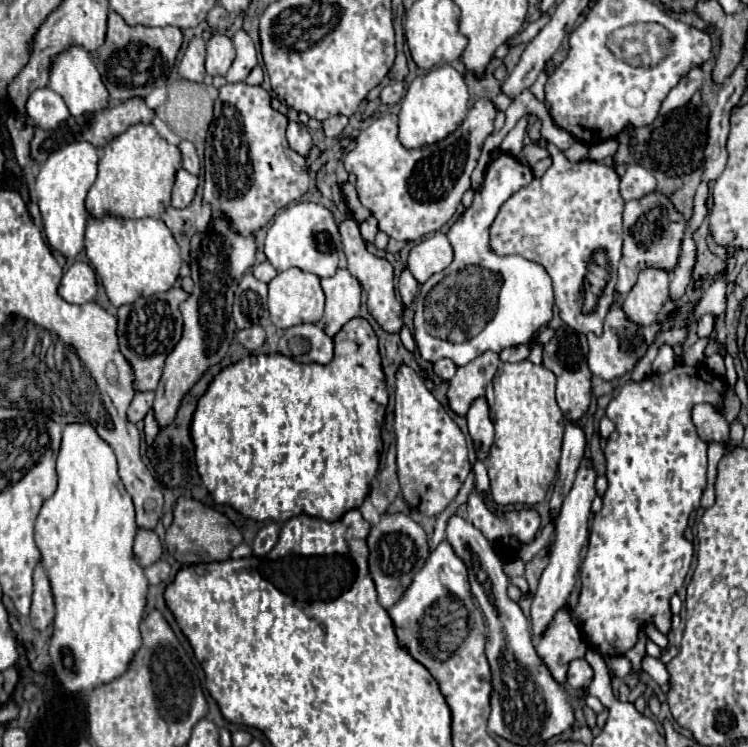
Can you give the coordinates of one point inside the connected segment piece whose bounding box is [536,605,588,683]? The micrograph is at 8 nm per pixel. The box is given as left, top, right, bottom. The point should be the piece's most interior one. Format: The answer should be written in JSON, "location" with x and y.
{"location":[562,642]}

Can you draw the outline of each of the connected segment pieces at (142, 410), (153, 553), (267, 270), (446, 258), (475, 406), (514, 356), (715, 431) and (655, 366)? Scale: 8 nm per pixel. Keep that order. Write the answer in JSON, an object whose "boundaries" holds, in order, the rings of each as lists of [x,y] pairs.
{"boundaries":[[[[142,391],[142,393],[136,393],[136,397],[132,399],[132,405],[128,409],[128,415],[130,415],[130,421],[132,423],[138,423],[146,417],[146,413],[152,409],[152,403],[154,403],[154,391]]],[[[138,529],[136,541],[134,541],[134,555],[136,555],[136,561],[142,569],[156,563],[162,557],[162,545],[160,545],[158,535],[154,531]]],[[[264,261],[264,263],[260,263],[260,265],[254,267],[254,277],[260,279],[260,281],[264,281],[264,283],[270,283],[276,277],[276,273],[278,271],[268,261]]],[[[438,231],[410,251],[408,269],[414,275],[414,279],[422,285],[434,273],[444,271],[452,263],[452,259],[454,259],[454,251],[450,241],[442,231]]],[[[484,397],[474,399],[474,403],[470,405],[470,409],[466,413],[466,419],[468,419],[468,431],[472,437],[476,455],[478,455],[478,459],[484,461],[488,457],[488,451],[490,451],[490,445],[494,439],[494,425],[490,419],[488,401]]],[[[518,345],[518,347],[508,347],[500,353],[500,359],[502,361],[510,361],[510,363],[516,363],[516,361],[524,361],[530,353],[530,347],[528,345]]],[[[708,403],[696,405],[692,409],[692,421],[698,429],[698,435],[704,441],[728,441],[730,427],[726,419],[718,411],[714,411],[714,407],[710,407]]],[[[660,345],[658,355],[652,363],[652,371],[654,373],[662,373],[662,371],[670,371],[670,367],[674,367],[674,351],[670,345]]]]}

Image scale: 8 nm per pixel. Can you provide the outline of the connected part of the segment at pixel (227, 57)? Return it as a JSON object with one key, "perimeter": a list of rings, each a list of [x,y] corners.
{"perimeter":[[[214,33],[212,39],[206,43],[208,53],[206,53],[206,73],[212,77],[226,75],[228,69],[232,67],[234,61],[234,45],[232,39],[226,35]]]}

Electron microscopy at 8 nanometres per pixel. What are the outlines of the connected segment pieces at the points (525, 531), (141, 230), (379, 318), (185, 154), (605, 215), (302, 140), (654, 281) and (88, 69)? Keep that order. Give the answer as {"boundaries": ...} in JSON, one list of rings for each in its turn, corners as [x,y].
{"boundaries":[[[[472,489],[468,497],[468,519],[476,529],[484,533],[492,547],[502,553],[516,549],[512,537],[518,537],[522,543],[530,543],[540,527],[540,517],[534,509],[508,511],[504,517],[494,517],[486,509],[478,489]]],[[[112,215],[90,219],[86,225],[86,253],[110,303],[116,307],[134,303],[138,297],[172,289],[182,265],[180,247],[162,219],[122,221]]],[[[348,211],[348,219],[342,219],[340,223],[340,235],[342,235],[342,245],[344,245],[344,253],[348,259],[348,271],[360,281],[362,289],[368,293],[368,313],[376,319],[376,323],[386,331],[386,333],[400,333],[400,329],[404,327],[402,321],[402,303],[396,299],[394,293],[394,267],[388,259],[384,257],[376,257],[366,249],[366,243],[360,235],[360,227],[358,221],[352,219],[352,213]]],[[[180,141],[178,149],[182,153],[182,167],[186,171],[190,171],[192,175],[198,176],[200,173],[200,159],[196,155],[196,147],[190,141]]],[[[548,145],[550,157],[552,157],[552,167],[538,179],[534,179],[530,185],[522,187],[520,191],[516,191],[498,211],[498,217],[494,219],[492,227],[490,227],[490,249],[496,255],[522,255],[526,259],[532,259],[536,263],[542,263],[548,271],[548,275],[552,277],[554,283],[554,303],[560,311],[560,319],[570,325],[572,329],[580,331],[580,333],[590,333],[594,331],[596,335],[602,335],[602,323],[606,317],[606,311],[610,307],[610,303],[614,301],[614,293],[616,293],[616,273],[618,273],[618,261],[620,261],[620,249],[622,249],[622,209],[624,209],[624,199],[620,195],[620,177],[616,173],[614,167],[604,165],[600,161],[592,161],[592,159],[584,159],[584,161],[570,161],[562,151],[558,151],[558,147]]],[[[290,121],[288,129],[286,129],[286,137],[288,137],[290,147],[298,155],[302,155],[302,157],[308,157],[310,155],[310,149],[314,147],[314,143],[312,143],[312,137],[310,137],[310,133],[308,133],[306,127],[298,125],[296,121]]],[[[646,267],[638,275],[636,285],[622,303],[630,321],[638,325],[656,323],[656,315],[668,301],[668,277],[670,273],[666,269],[656,267]]],[[[72,45],[72,47],[64,49],[62,53],[58,53],[52,59],[48,87],[52,91],[56,91],[66,101],[72,115],[98,111],[98,109],[108,105],[108,91],[106,91],[106,87],[104,87],[104,83],[100,79],[100,73],[98,73],[96,65],[92,63],[92,57],[84,47],[78,47],[78,45]]]]}

